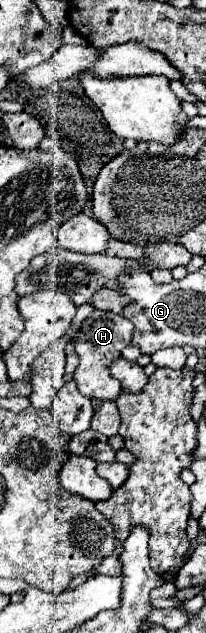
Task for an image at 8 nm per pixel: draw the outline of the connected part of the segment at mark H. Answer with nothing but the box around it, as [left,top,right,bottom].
[73,310,131,400]

